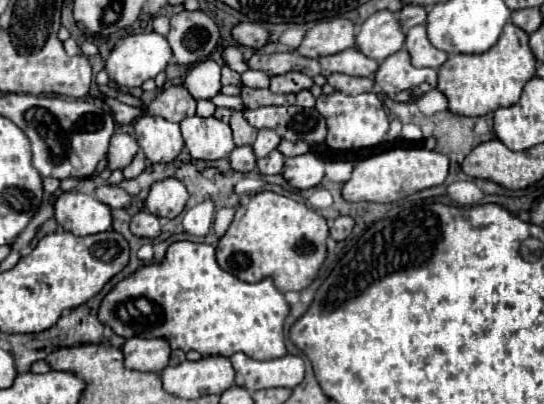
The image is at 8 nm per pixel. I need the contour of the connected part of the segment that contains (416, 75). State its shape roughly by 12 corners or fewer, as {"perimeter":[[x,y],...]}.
{"perimeter":[[400,50],[378,66],[374,82],[396,102],[436,88],[432,68],[414,68]]}

